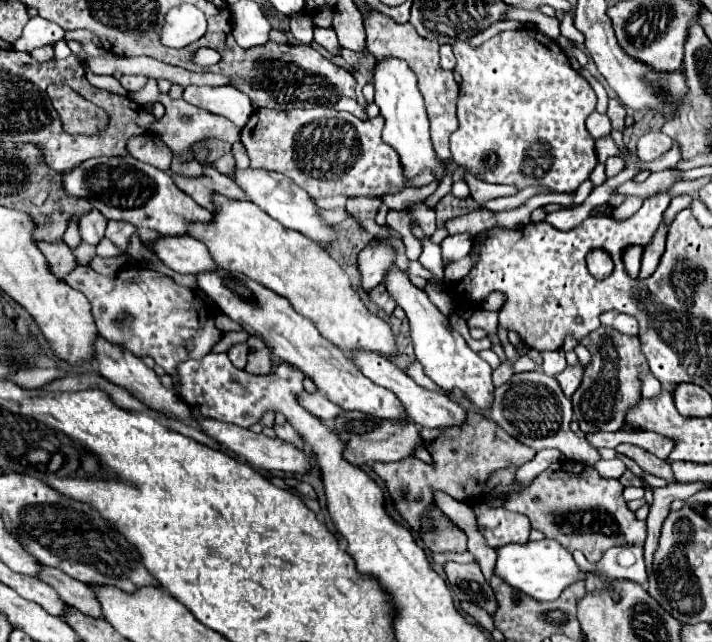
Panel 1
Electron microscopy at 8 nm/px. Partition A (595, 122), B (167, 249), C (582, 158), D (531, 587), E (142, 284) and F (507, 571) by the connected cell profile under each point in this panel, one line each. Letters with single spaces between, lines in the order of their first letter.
A
B
C
D F
E

